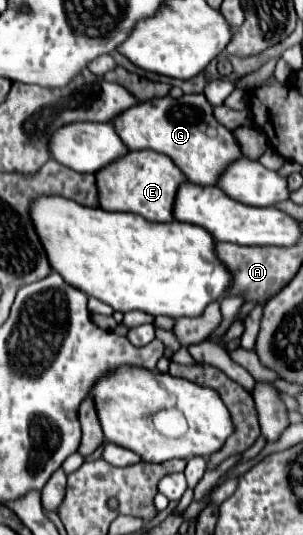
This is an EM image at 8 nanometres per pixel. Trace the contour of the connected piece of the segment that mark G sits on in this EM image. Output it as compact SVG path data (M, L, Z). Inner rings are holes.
M183 94L181 98L163 96L139 102L111 120L111 126L129 150L149 148L161 152L173 160L187 180L201 186L215 186L229 162L243 158L233 132L215 120L213 106L203 94Z

